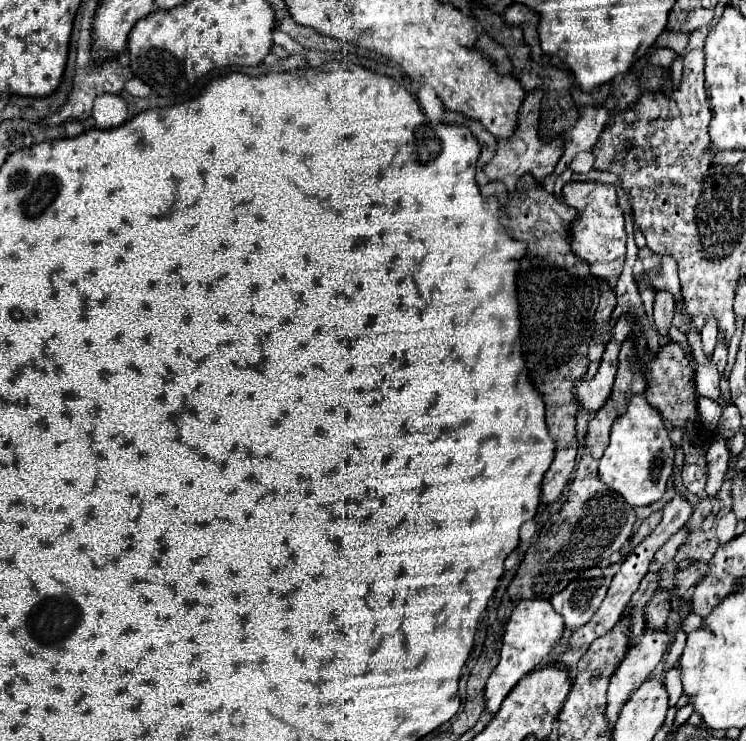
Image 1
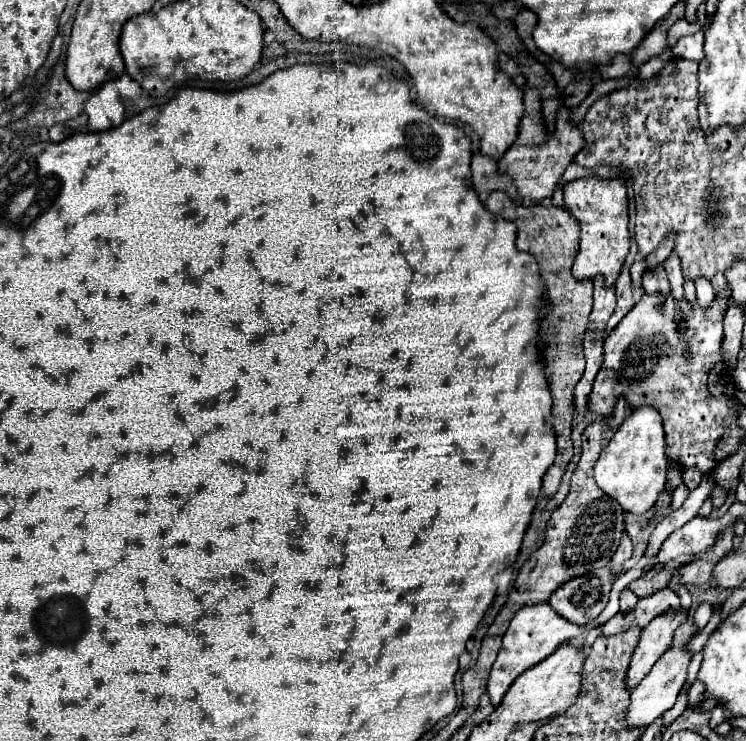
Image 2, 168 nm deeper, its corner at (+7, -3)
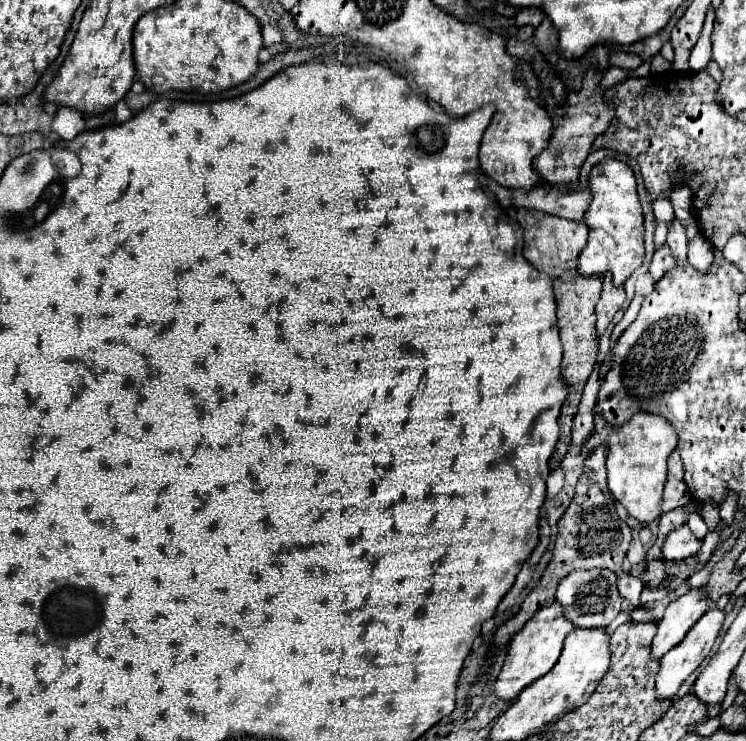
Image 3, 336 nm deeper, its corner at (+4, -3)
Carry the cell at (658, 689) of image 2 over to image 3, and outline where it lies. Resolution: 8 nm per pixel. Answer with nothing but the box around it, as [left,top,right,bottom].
[655,608,725,698]

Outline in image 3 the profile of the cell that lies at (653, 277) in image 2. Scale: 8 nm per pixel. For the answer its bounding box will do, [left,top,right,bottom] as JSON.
[649,246,675,280]

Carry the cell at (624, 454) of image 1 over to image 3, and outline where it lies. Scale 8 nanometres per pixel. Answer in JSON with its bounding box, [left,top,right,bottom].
[607,412,677,524]

